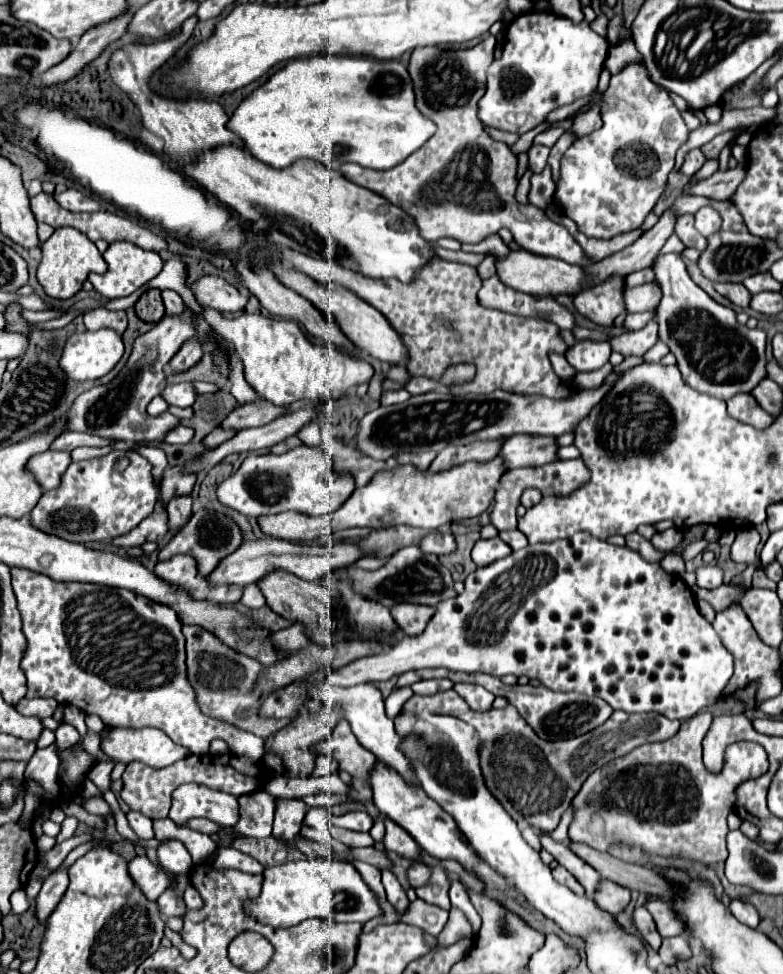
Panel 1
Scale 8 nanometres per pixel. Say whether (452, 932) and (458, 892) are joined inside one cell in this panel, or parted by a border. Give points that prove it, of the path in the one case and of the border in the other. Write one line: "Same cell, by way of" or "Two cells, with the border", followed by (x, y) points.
Two cells, with the border (451, 907), (460, 909), (466, 915), (466, 918), (470, 921), (470, 924), (472, 925), (472, 935), (470, 938)

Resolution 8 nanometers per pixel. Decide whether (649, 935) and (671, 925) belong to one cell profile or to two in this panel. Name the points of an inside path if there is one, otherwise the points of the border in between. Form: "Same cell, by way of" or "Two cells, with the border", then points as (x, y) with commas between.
Two cells, with the border (642, 903), (643, 907), (645, 908), (645, 911), (648, 911), (649, 915), (652, 915), (652, 920), (655, 924), (656, 930), (663, 939)

